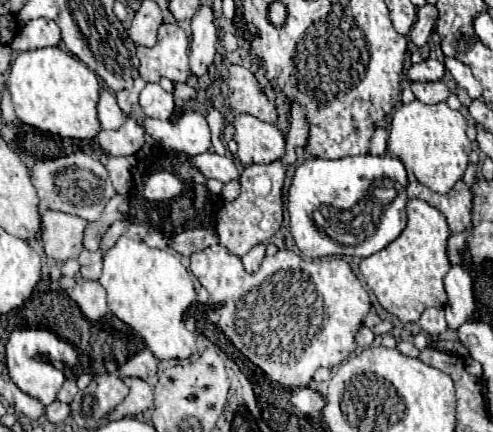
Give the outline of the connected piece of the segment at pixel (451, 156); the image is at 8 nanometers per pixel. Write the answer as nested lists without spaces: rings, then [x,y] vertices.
[[[413,101],[409,105],[401,105],[389,127],[387,149],[403,161],[407,169],[413,171],[419,183],[429,187],[435,193],[447,193],[465,173],[469,165],[469,153],[473,143],[465,135],[467,121],[459,111],[447,107],[447,103],[425,105],[421,101]]]

